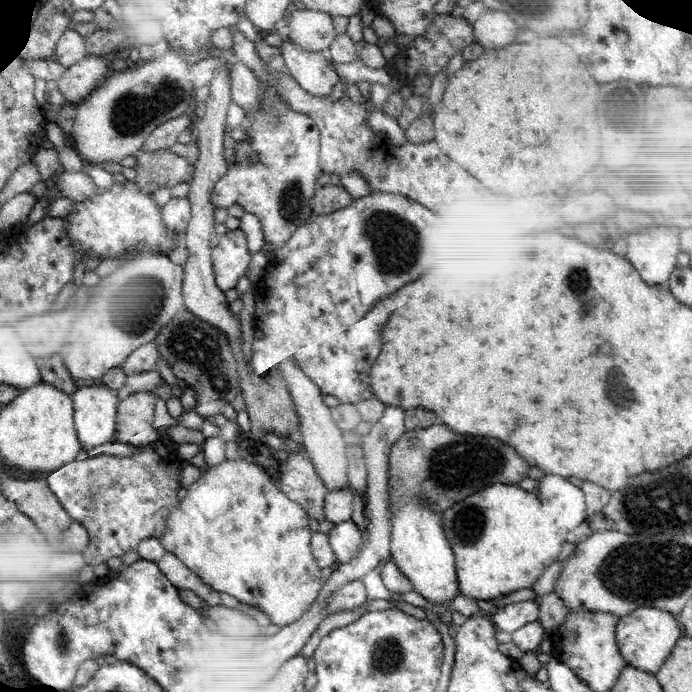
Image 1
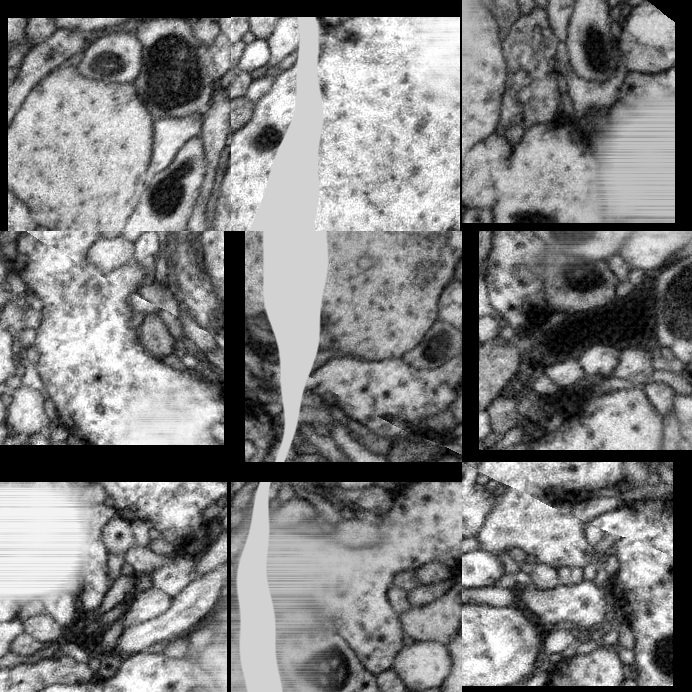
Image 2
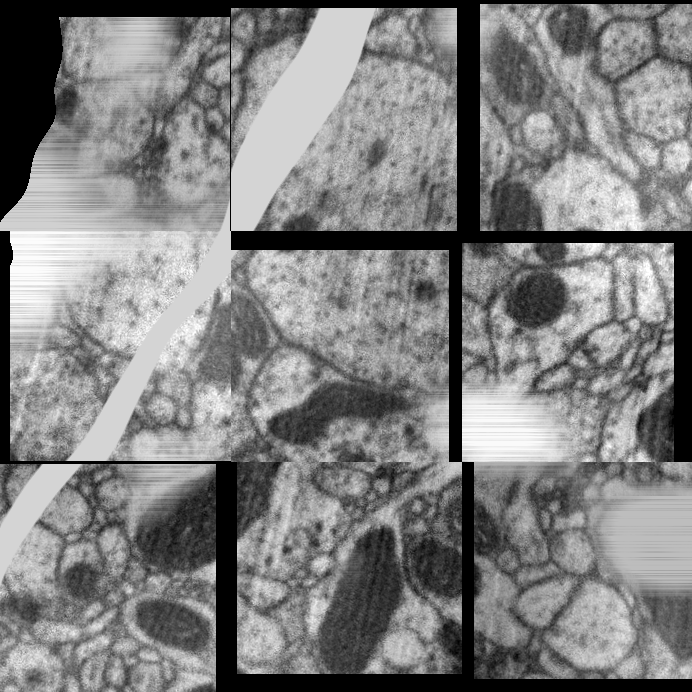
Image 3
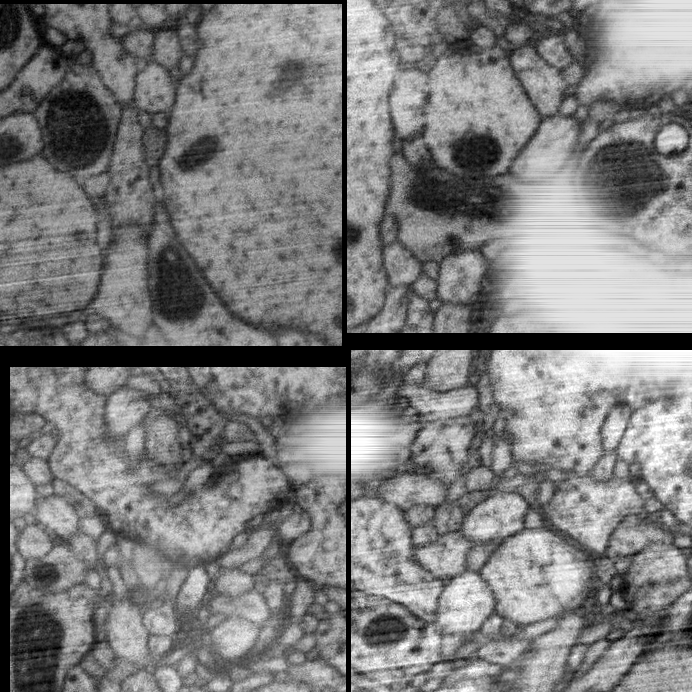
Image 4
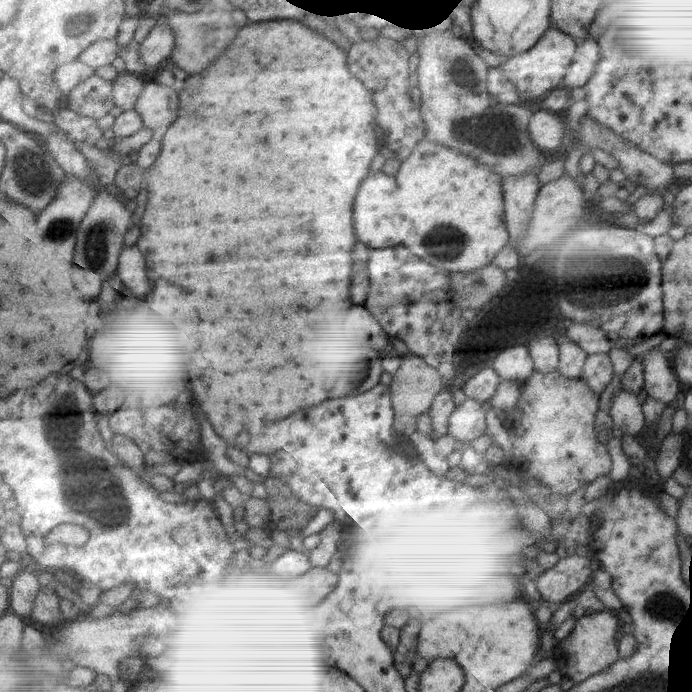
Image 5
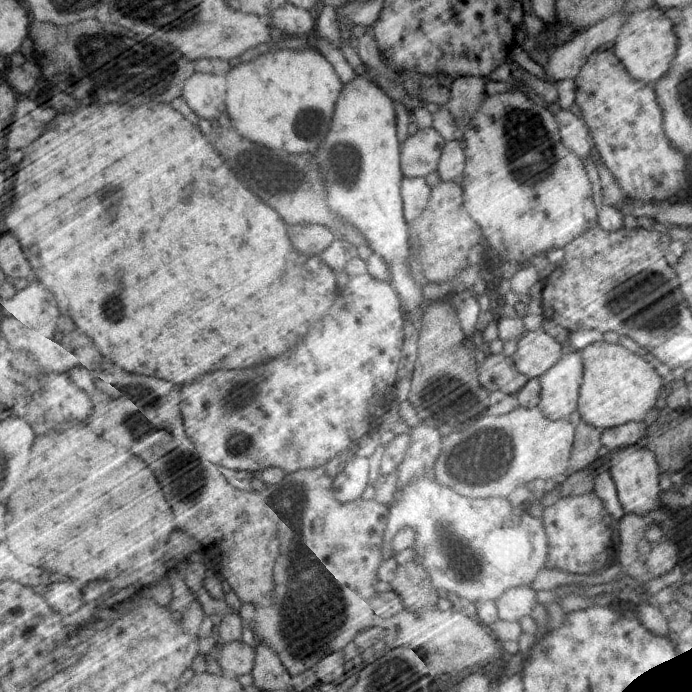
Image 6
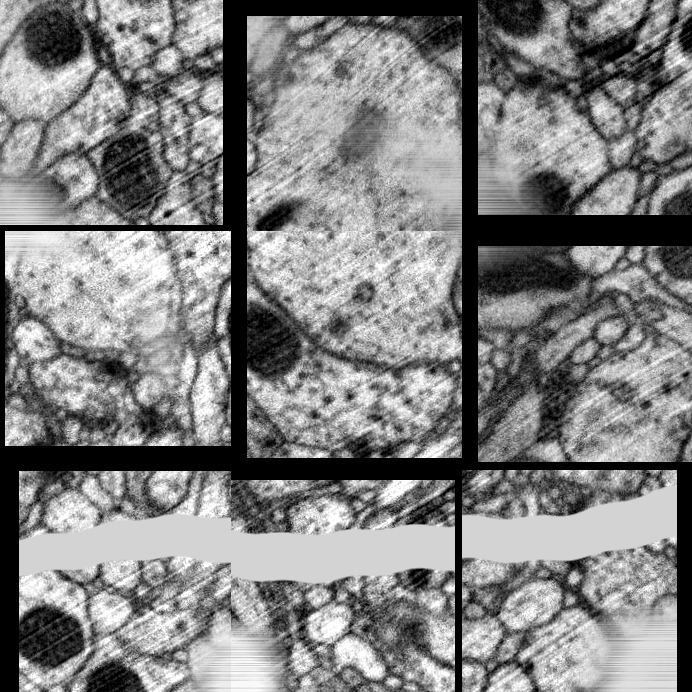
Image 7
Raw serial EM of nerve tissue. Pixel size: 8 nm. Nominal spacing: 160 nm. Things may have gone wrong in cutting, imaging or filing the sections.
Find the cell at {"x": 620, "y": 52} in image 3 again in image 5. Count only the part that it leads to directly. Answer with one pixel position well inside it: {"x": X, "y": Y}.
{"x": 510, "y": 15}

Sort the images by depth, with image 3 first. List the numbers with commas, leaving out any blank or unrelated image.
3, 6, 1, 7, 4, 2, 5

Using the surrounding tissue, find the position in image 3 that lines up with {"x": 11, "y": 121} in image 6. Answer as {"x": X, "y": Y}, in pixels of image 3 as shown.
{"x": 382, "y": 21}

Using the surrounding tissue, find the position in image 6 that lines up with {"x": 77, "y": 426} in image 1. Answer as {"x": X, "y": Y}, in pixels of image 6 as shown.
{"x": 589, "y": 367}

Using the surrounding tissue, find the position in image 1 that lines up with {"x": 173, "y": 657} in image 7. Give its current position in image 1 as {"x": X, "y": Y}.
{"x": 200, "y": 48}

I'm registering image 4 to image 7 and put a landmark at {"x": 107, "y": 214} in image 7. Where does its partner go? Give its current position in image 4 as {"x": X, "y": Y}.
{"x": 49, "y": 173}

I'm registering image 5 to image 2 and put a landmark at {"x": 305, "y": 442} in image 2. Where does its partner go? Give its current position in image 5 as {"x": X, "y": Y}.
{"x": 257, "y": 530}

